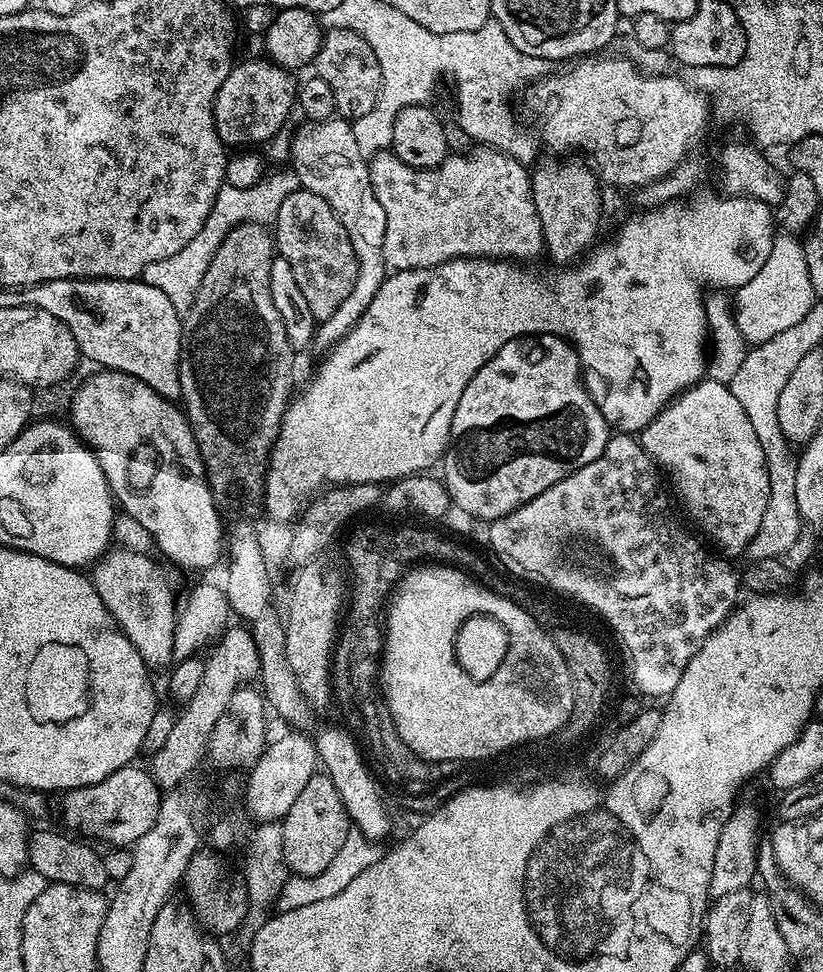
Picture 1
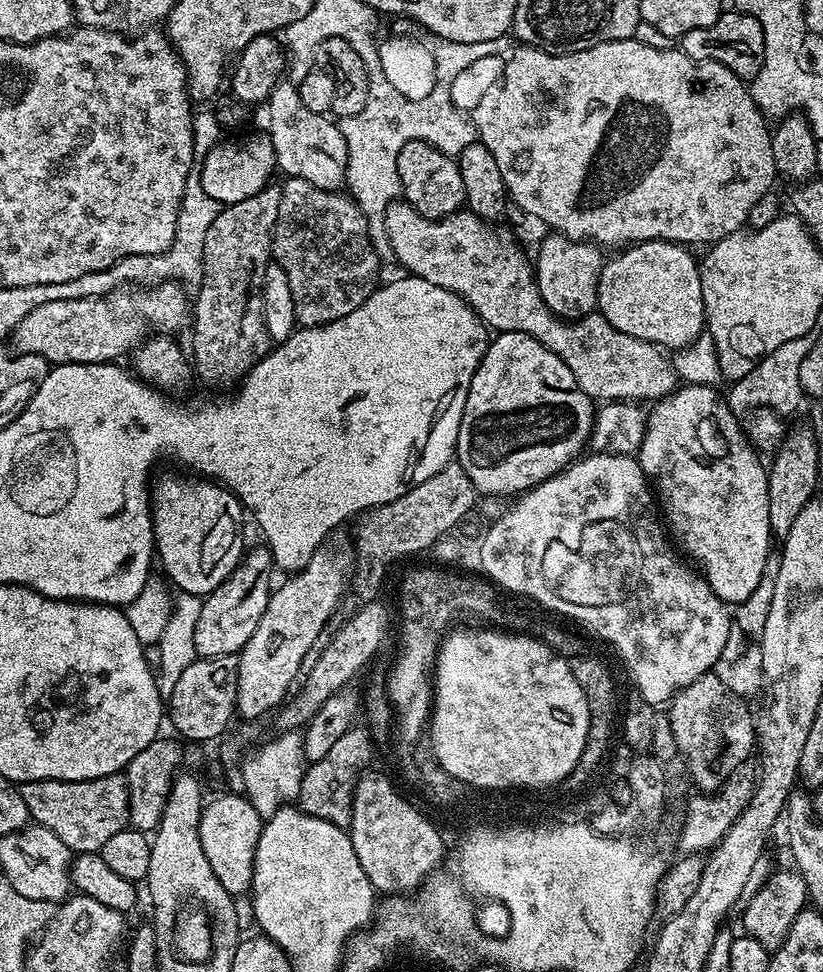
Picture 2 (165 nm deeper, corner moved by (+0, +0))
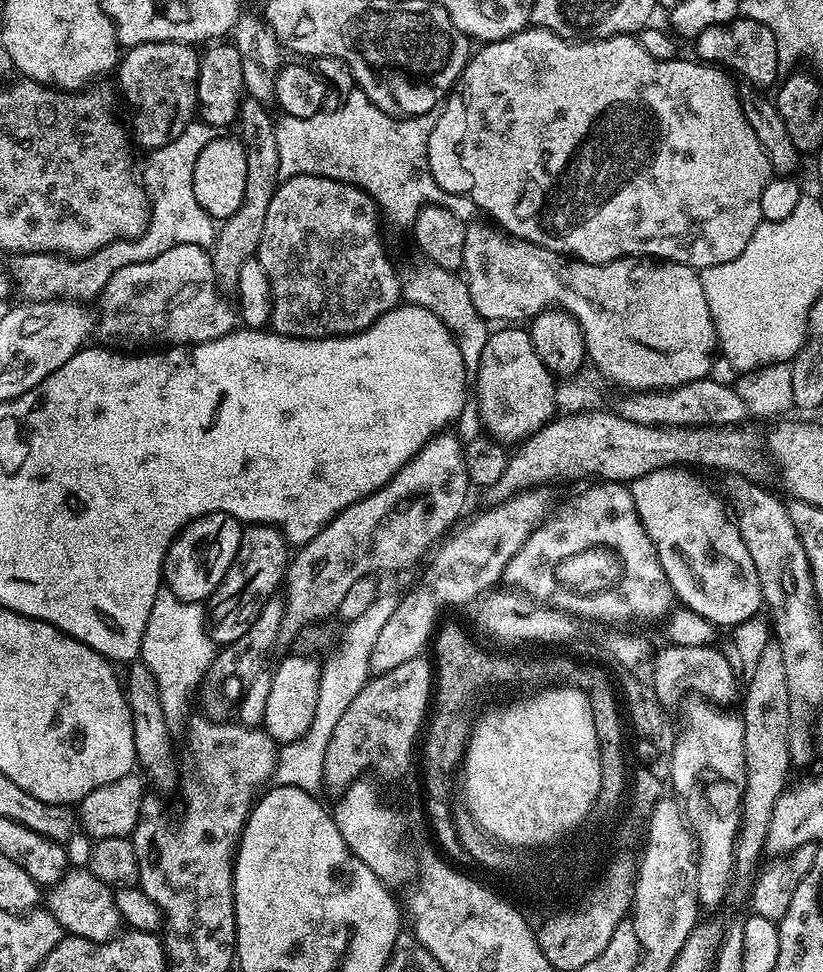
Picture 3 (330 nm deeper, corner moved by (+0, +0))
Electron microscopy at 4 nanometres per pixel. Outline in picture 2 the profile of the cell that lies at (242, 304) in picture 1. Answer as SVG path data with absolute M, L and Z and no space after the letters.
M269 183L254 196L223 207L206 232L204 276L195 289L194 311L190 316L190 360L195 375L200 375L208 384L235 385L243 381L273 347L264 321L262 286L281 204L281 187L275 184Z

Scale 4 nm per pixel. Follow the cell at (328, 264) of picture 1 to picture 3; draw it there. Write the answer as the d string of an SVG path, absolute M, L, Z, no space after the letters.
M295 176L283 181L276 189L270 200L269 209L266 210L266 224L262 229L258 259L262 270L266 270L266 278L270 278L270 290L272 291L272 323L271 331L277 336L297 336L300 340L324 340L328 336L351 336L354 332L360 332L368 328L382 314L386 314L391 308L401 303L400 276L398 268L392 265L384 244L380 241L380 224L376 201L368 196L361 188L347 184L341 180L331 180L325 176Z

